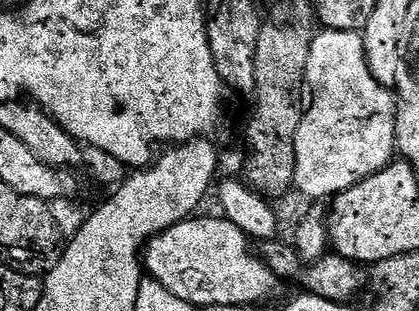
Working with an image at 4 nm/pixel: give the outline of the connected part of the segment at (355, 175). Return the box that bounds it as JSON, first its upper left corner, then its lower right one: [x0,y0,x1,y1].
[293,30,398,201]

